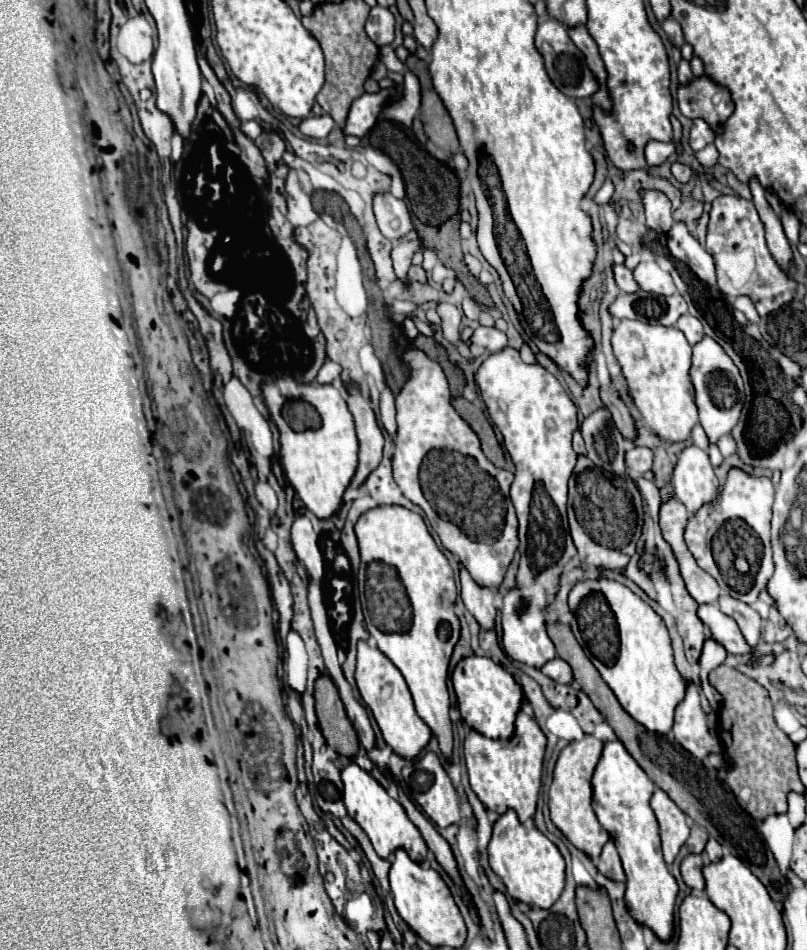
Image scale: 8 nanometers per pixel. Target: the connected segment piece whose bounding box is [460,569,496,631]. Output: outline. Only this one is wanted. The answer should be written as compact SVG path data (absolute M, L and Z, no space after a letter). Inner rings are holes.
M460 569L460 585L462 585L462 601L466 609L474 615L484 631L494 629L496 607L494 607L494 591L480 587L466 569Z

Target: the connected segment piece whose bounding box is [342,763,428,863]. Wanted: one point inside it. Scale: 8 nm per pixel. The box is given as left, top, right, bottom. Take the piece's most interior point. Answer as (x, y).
(384, 820)

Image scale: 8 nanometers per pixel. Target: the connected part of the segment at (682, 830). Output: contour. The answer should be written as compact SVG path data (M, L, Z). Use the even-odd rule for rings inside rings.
M662 789L654 791L650 805L658 817L658 823L660 823L664 861L670 865L674 861L674 857L678 855L680 847L684 845L684 841L688 839L690 827L686 823L684 811Z

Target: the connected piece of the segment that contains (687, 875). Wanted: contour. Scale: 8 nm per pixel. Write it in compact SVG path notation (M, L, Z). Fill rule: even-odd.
M688 855L684 857L684 861L680 863L680 873L684 883L690 889L704 889L704 877L702 877L702 857L700 855Z

